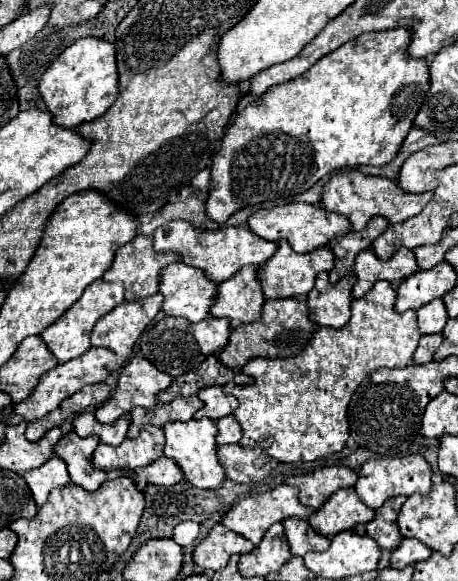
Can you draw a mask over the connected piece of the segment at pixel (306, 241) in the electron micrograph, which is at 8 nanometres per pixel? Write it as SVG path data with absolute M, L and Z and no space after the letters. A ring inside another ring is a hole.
M305 202L281 204L281 206L275 206L271 210L259 210L259 212L251 214L247 218L247 226L249 226L249 230L253 234L257 234L257 236L261 236L265 240L271 240L271 242L279 242L281 238L287 240L289 246L299 254L323 248L323 246L327 246L327 242L333 236L339 236L339 234L345 234L345 232L351 230L347 218L343 218L341 214L329 212L329 210L321 208L321 206L305 204Z

